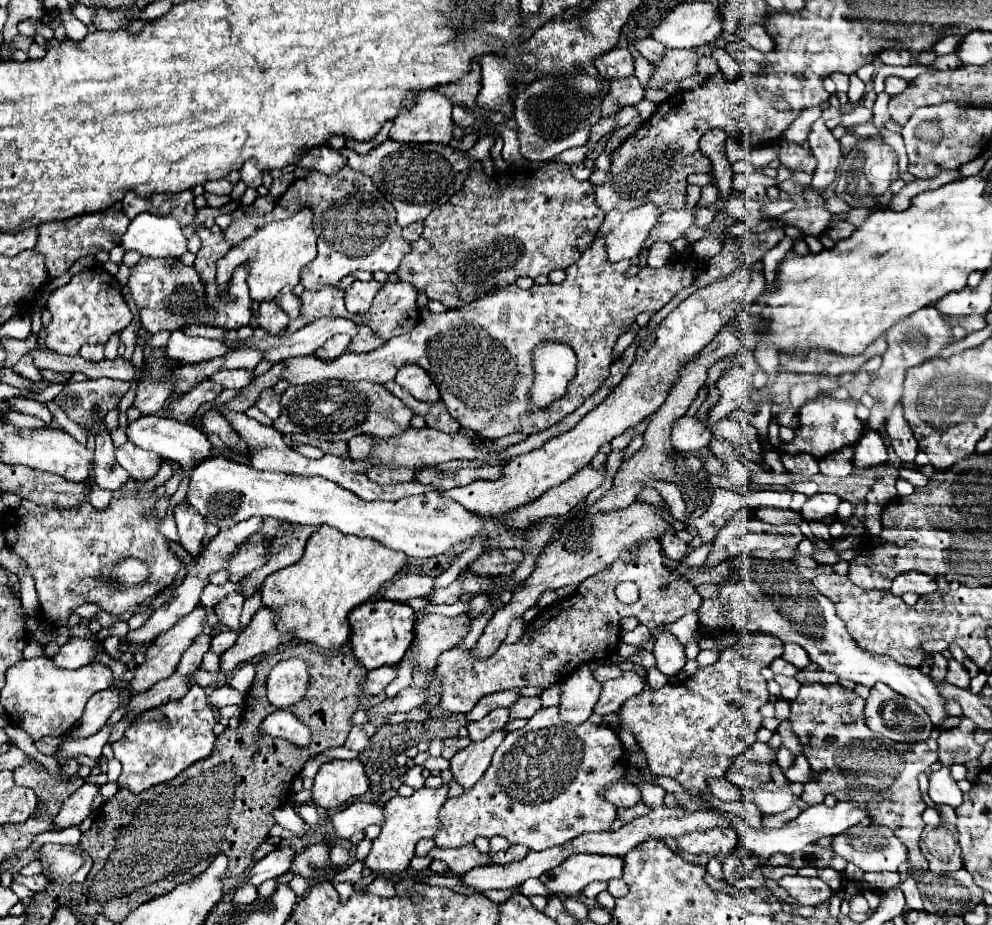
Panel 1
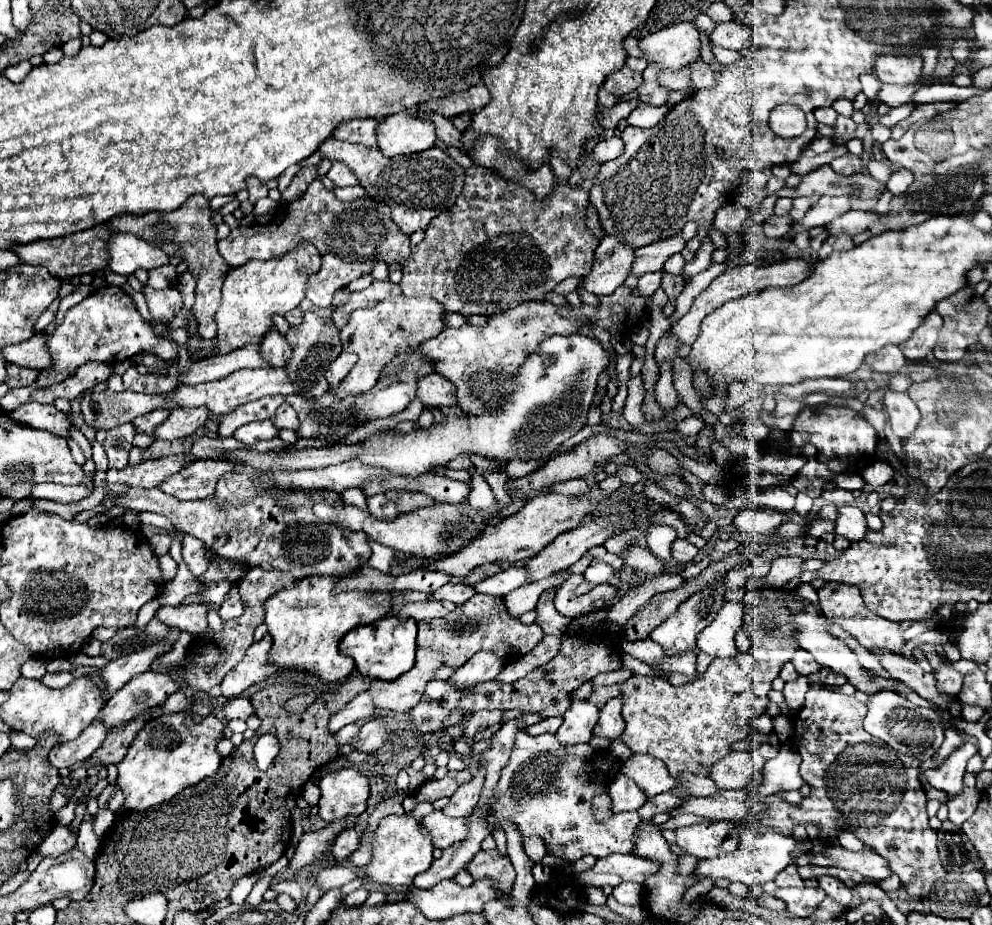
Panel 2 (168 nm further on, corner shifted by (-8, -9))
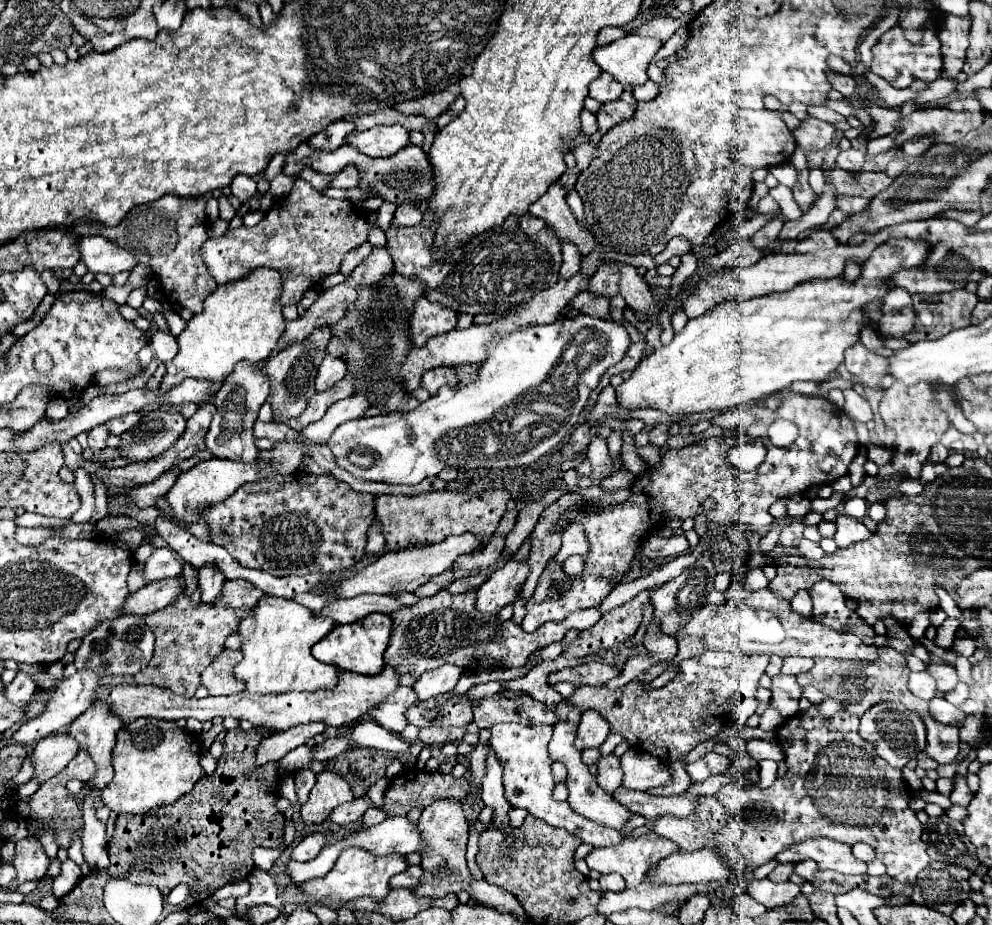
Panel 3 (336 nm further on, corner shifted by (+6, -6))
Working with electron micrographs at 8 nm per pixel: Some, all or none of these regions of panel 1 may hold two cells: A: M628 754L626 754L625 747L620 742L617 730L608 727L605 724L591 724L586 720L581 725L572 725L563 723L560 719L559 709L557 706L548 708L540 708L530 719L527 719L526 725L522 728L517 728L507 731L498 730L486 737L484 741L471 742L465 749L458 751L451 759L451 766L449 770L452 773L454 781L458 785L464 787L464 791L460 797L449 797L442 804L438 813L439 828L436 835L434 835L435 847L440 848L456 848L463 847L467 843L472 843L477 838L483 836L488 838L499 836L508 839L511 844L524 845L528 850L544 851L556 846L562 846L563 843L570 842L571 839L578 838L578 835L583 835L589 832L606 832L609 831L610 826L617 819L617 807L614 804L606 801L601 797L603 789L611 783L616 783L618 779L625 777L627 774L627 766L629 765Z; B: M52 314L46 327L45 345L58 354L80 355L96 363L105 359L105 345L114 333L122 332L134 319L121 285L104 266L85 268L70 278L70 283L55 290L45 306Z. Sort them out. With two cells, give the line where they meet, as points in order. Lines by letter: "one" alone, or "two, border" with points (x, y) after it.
A: two, border (507, 731), (495, 748), (487, 768), (467, 790)
B: two, border (104, 346), (99, 343), (87, 343), (79, 349), (79, 353)

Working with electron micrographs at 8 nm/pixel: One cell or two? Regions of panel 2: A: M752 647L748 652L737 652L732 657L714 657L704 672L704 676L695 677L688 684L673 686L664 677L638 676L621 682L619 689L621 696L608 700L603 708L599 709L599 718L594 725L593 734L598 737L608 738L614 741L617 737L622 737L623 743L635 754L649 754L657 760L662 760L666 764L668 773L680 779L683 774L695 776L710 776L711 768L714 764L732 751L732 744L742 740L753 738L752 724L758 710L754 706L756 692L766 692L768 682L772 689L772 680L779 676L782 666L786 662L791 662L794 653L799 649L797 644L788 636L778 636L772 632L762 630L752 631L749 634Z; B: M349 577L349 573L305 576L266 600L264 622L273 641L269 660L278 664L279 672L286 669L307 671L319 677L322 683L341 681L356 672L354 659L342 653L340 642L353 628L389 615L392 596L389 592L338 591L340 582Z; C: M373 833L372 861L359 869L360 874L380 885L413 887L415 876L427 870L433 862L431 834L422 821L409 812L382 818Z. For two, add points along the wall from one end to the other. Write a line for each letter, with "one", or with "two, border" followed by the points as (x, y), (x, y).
A: two, border (621, 696), (621, 716), (624, 720), (624, 729), (621, 735)
B: one
C: one

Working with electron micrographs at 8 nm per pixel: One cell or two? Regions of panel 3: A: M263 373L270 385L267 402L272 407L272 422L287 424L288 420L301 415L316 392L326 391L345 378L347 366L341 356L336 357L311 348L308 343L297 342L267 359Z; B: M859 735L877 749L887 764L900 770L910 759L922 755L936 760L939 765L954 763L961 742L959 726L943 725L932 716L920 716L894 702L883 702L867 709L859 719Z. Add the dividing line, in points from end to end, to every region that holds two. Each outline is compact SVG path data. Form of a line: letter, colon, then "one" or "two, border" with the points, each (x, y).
A: two, border (326, 353), (315, 374), (313, 387), (316, 391)
B: two, border (922, 716), (921, 720), (925, 727), (926, 740), (922, 751), (923, 754)

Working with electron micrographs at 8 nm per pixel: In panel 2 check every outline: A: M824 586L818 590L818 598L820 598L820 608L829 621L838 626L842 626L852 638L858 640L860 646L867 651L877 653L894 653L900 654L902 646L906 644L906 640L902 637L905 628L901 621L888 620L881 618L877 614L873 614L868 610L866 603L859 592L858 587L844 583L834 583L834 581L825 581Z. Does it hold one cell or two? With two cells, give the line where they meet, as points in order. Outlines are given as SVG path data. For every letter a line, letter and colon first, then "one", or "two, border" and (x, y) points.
A: one

